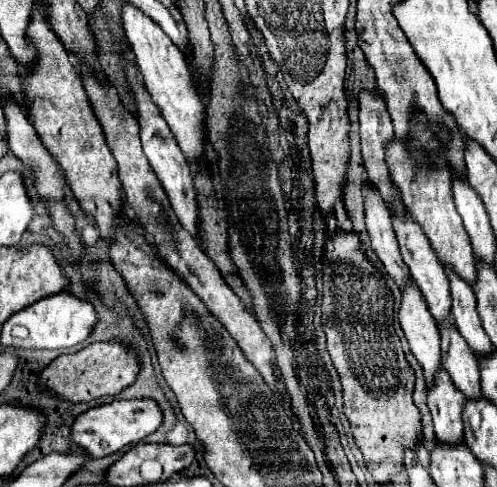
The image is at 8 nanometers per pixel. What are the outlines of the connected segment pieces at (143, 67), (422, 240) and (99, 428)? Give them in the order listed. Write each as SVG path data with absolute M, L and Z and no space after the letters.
M130 2L122 4L122 28L126 34L126 40L134 52L134 60L138 64L138 70L142 74L144 86L150 92L152 100L158 104L164 120L168 122L172 134L178 140L178 146L182 148L184 156L194 162L202 150L204 150L204 106L196 94L190 70L186 66L184 54L178 50L178 46L164 34L164 30L148 16L144 16L142 10L132 6Z
M402 214L402 216L392 218L392 224L394 224L394 230L396 230L396 238L398 238L398 244L400 244L402 258L404 258L404 262L406 262L406 266L410 268L412 280L414 280L416 286L420 288L420 292L422 292L422 296L424 296L424 300L426 300L426 304L428 304L430 314L434 316L436 322L448 320L448 318L450 318L450 312L452 312L450 280L448 280L448 276L446 276L442 264L438 262L436 254L432 252L426 234L420 230L420 226L416 226L416 222L412 222L410 214Z
M140 398L140 400L114 400L110 404L102 404L96 408L90 408L88 412L80 414L76 422L72 424L72 440L82 446L90 458L104 458L108 454L114 454L116 450L122 450L130 444L136 444L138 440L146 438L148 434L156 432L162 426L162 410L156 400L152 398Z

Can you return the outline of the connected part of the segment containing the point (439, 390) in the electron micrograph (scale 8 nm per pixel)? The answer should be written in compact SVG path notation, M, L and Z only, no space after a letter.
M448 372L440 374L440 382L436 382L436 390L428 394L428 408L434 420L434 432L440 444L458 446L464 442L464 396L452 386Z

